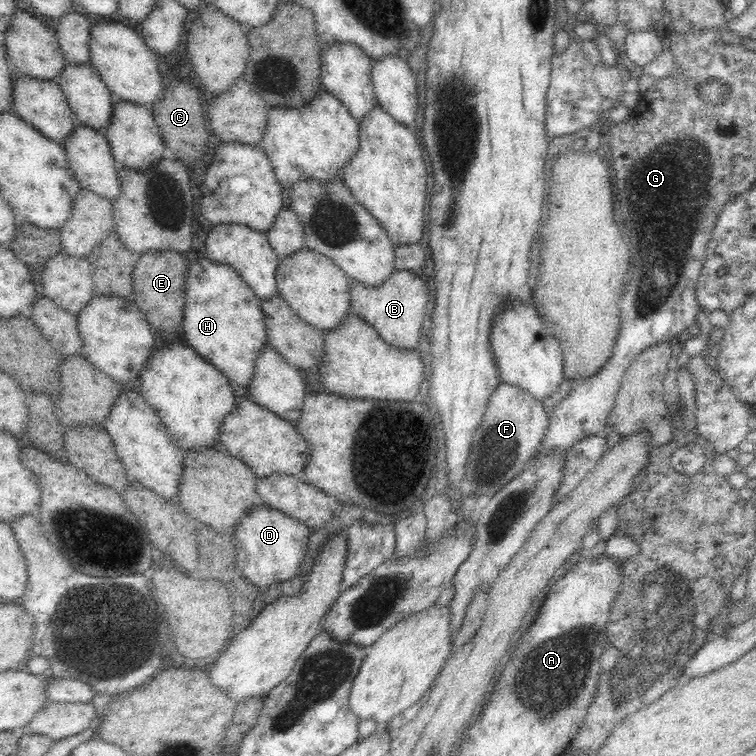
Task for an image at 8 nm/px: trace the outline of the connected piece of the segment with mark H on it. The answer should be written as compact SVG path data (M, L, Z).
M206 256L189 261L186 274L180 328L186 336L186 344L220 370L236 389L248 390L254 378L258 356L268 345L261 300L236 269L214 263Z

